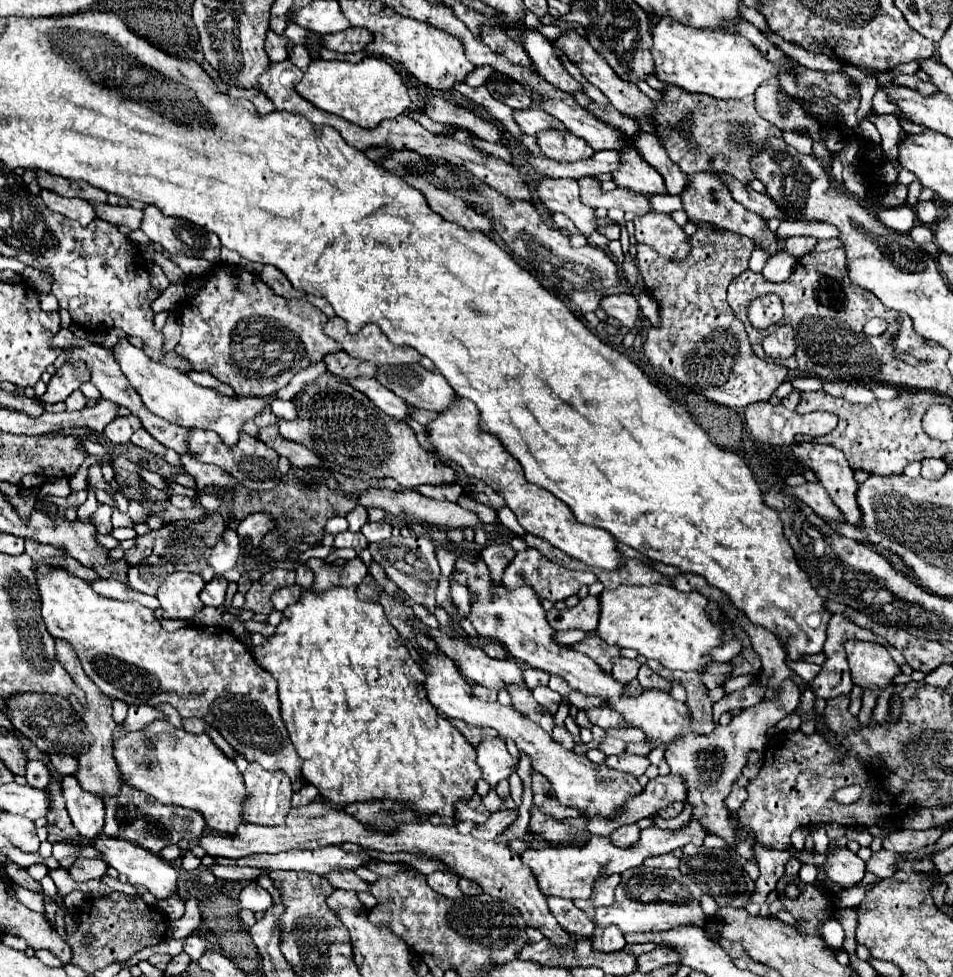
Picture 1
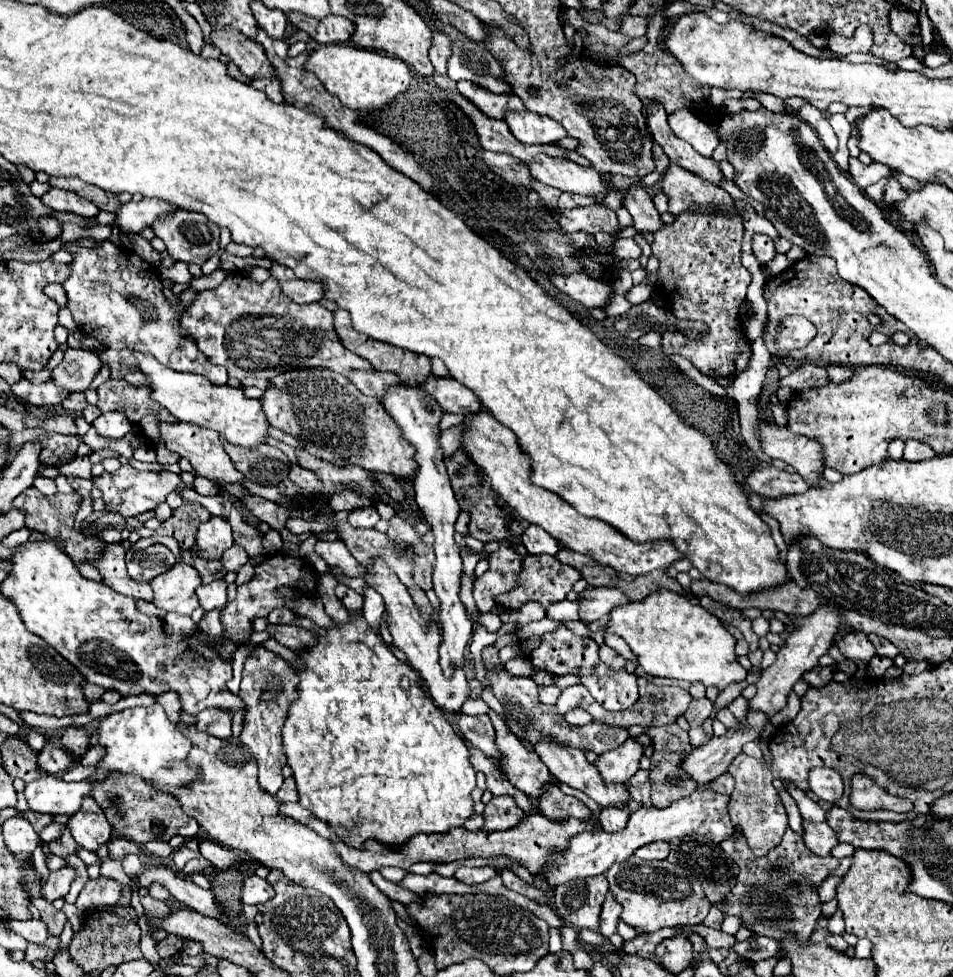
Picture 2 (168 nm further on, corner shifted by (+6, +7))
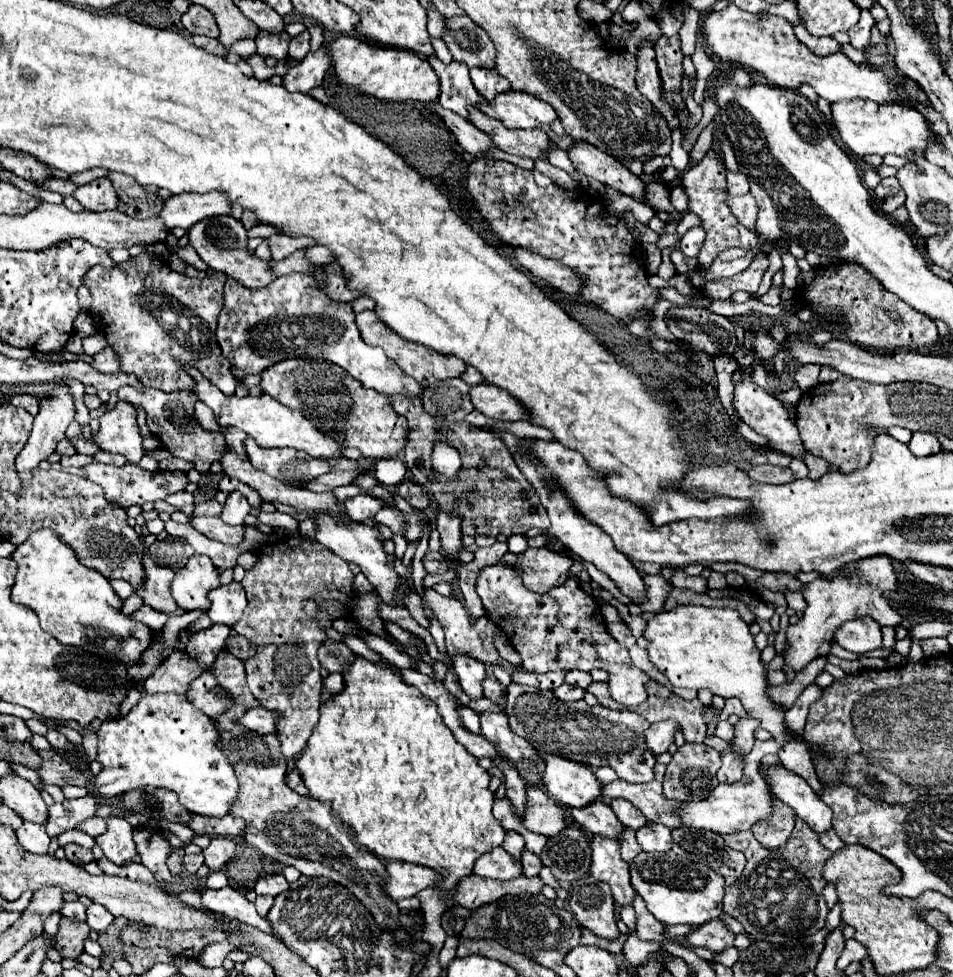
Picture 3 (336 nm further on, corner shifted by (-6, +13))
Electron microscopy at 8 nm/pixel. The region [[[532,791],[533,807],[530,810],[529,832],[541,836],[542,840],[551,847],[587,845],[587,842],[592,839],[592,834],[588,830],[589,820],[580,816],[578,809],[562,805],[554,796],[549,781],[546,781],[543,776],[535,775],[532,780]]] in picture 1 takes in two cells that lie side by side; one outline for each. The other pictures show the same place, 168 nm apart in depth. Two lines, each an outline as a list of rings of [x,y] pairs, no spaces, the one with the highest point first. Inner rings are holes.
[[[535,775],[532,780],[532,791],[533,807],[538,808],[546,816],[557,820],[580,816],[578,809],[566,807],[558,801],[557,797],[554,796],[553,788],[550,788],[550,783],[545,780],[545,777]]]
[[[536,807],[530,810],[529,832],[541,836],[551,847],[583,846],[592,839],[589,820],[583,816],[552,819]]]

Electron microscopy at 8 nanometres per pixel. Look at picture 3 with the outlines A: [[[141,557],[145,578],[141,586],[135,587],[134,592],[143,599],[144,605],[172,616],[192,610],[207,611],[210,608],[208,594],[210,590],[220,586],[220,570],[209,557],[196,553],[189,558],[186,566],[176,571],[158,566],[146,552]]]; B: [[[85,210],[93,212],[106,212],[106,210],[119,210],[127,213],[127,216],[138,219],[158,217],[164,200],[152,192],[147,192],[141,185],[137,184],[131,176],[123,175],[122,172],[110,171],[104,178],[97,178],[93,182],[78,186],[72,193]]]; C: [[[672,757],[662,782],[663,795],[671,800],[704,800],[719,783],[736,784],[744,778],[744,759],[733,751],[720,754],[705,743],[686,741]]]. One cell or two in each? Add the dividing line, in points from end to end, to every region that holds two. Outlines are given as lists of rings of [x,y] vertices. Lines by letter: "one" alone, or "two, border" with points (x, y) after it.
A: two, border (174, 571), (169, 584), (169, 591), (172, 599), (184, 612)
B: two, border (104, 178), (110, 182), (117, 196), (117, 208)
C: two, border (721, 754), (721, 762), (715, 774), (720, 782)

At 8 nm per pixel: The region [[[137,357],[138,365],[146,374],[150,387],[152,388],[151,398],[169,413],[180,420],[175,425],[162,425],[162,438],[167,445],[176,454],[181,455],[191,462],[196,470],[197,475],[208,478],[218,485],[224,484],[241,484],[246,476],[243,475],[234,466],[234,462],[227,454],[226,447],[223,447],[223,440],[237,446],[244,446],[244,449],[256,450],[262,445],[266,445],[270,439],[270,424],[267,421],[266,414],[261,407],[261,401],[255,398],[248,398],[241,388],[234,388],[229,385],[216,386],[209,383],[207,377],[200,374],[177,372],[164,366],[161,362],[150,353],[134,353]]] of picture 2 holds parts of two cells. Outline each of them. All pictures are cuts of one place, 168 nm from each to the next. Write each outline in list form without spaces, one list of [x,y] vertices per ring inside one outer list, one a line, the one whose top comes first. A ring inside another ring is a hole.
[[[134,353],[134,355],[137,357],[141,371],[150,381],[151,398],[167,408],[175,419],[216,430],[223,440],[244,446],[244,449],[256,450],[268,443],[270,424],[262,410],[261,401],[245,396],[242,387],[216,386],[209,383],[208,378],[203,375],[177,372],[161,364],[150,353]]]
[[[179,421],[175,425],[162,425],[161,431],[167,448],[189,460],[197,475],[208,478],[208,480],[212,480],[218,485],[241,484],[245,480],[246,476],[235,468],[234,462],[227,454],[226,447],[223,447],[223,438],[216,430]]]

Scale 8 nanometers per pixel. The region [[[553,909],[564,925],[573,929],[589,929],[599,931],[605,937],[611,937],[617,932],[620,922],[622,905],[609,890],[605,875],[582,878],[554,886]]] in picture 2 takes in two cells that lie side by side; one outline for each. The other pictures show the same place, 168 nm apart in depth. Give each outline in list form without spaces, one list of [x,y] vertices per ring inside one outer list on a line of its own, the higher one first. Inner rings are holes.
[[[605,875],[582,878],[554,886],[553,909],[564,925],[598,931],[609,883]]]
[[[608,892],[607,897],[604,898],[602,905],[602,915],[600,917],[599,934],[605,937],[611,937],[617,932],[617,923],[620,922],[622,905],[618,899],[614,898],[611,892]]]

